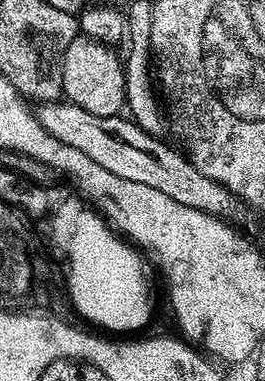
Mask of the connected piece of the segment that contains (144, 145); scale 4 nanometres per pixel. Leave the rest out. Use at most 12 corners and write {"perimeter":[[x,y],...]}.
{"perimeter":[[44,102],[49,136],[113,176],[230,219],[235,195],[130,117]]}

